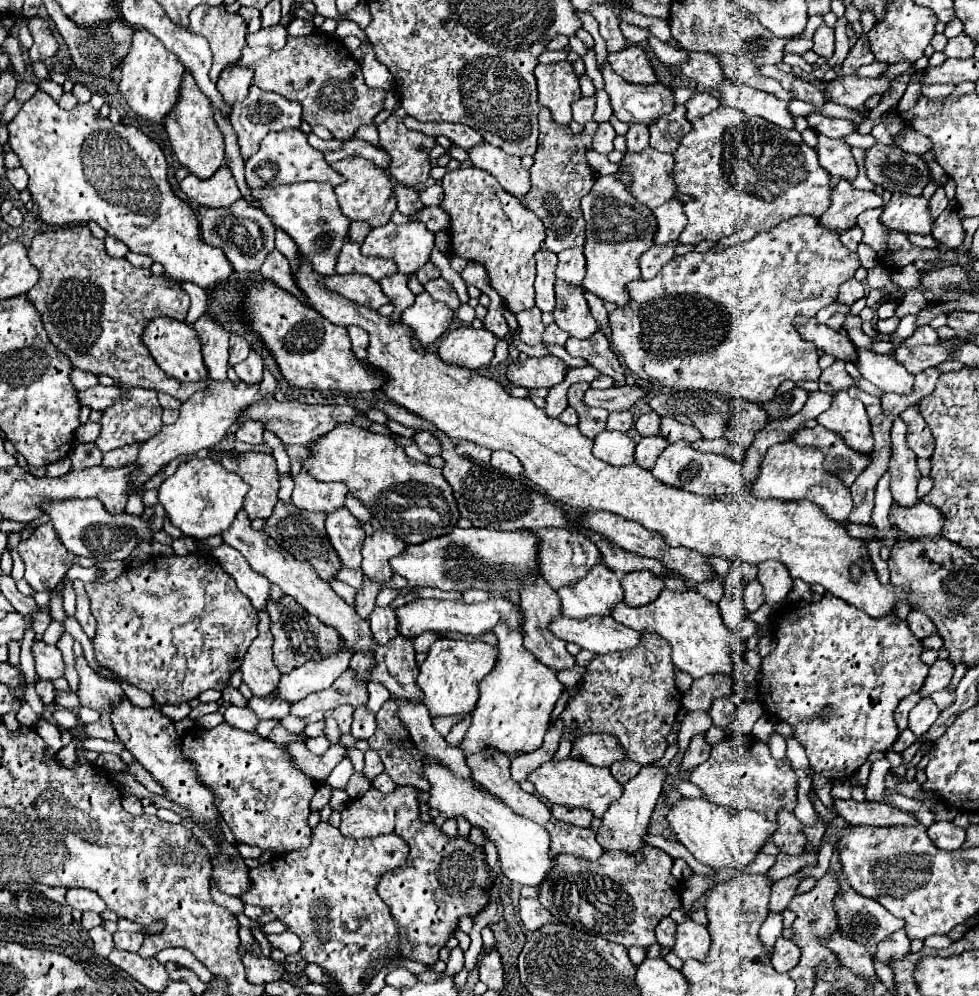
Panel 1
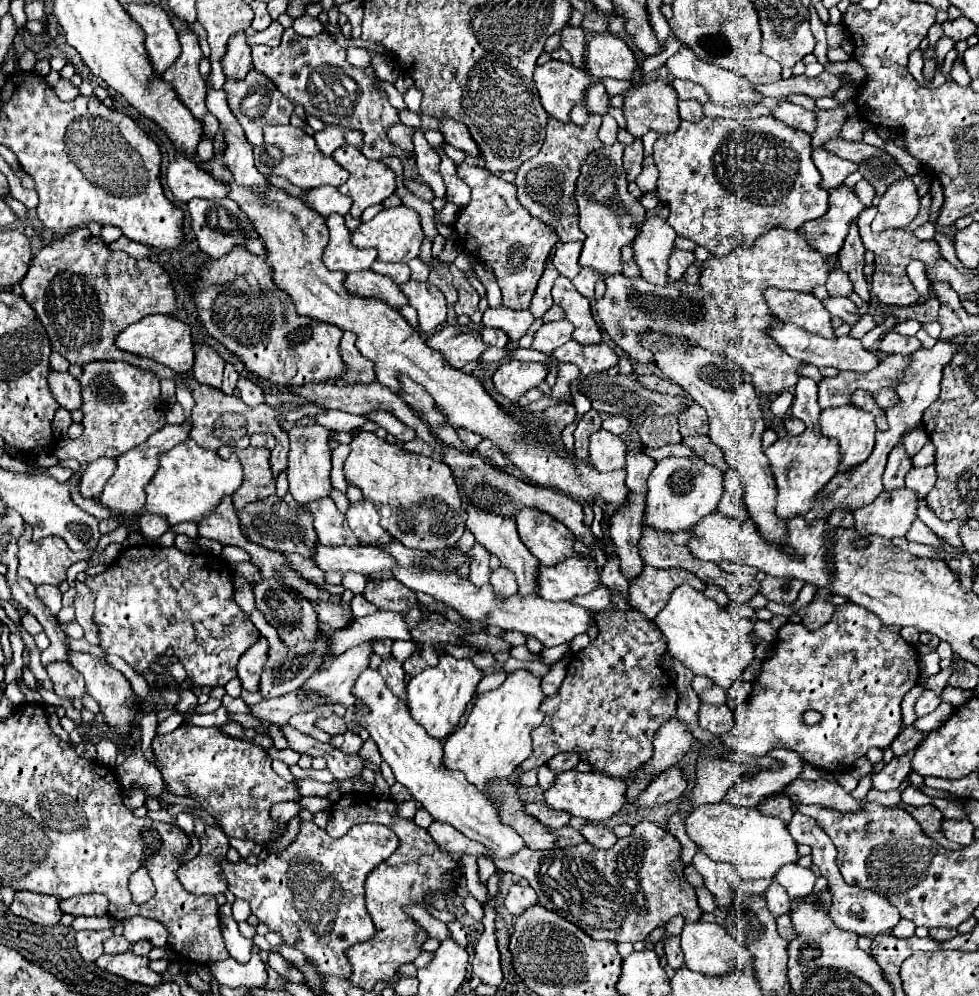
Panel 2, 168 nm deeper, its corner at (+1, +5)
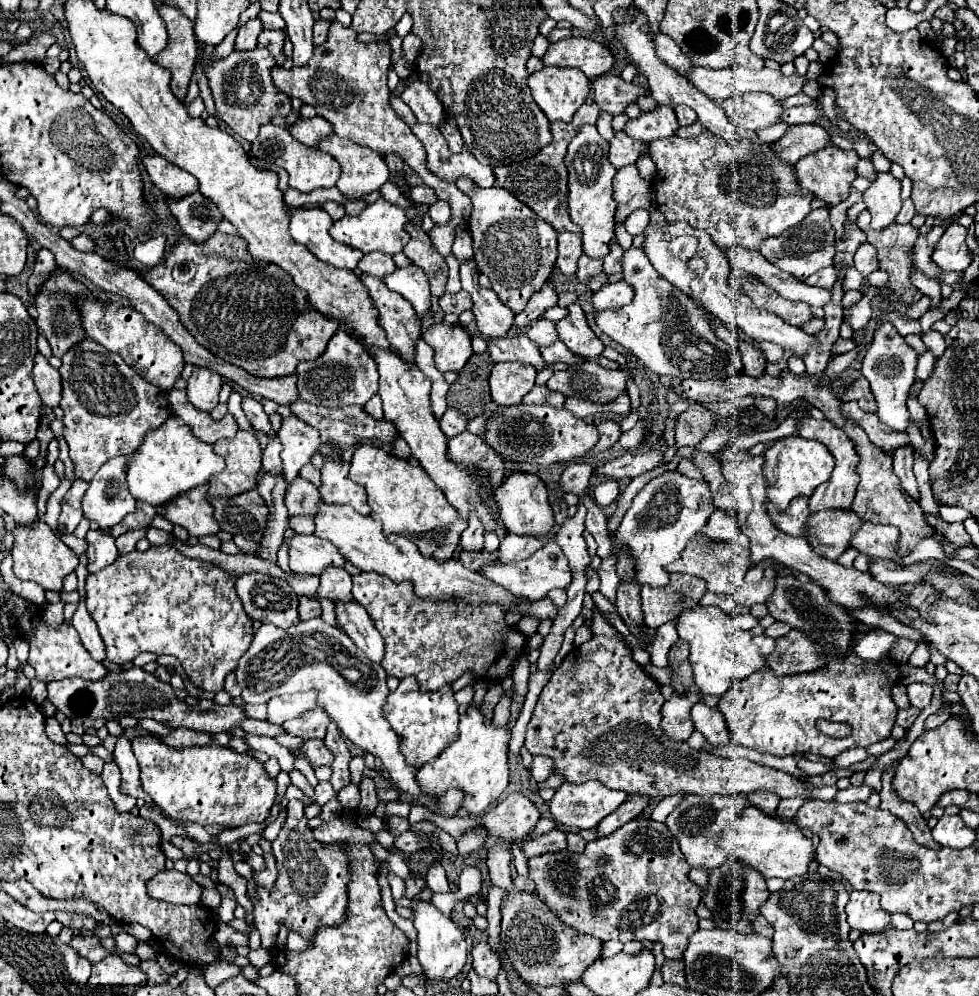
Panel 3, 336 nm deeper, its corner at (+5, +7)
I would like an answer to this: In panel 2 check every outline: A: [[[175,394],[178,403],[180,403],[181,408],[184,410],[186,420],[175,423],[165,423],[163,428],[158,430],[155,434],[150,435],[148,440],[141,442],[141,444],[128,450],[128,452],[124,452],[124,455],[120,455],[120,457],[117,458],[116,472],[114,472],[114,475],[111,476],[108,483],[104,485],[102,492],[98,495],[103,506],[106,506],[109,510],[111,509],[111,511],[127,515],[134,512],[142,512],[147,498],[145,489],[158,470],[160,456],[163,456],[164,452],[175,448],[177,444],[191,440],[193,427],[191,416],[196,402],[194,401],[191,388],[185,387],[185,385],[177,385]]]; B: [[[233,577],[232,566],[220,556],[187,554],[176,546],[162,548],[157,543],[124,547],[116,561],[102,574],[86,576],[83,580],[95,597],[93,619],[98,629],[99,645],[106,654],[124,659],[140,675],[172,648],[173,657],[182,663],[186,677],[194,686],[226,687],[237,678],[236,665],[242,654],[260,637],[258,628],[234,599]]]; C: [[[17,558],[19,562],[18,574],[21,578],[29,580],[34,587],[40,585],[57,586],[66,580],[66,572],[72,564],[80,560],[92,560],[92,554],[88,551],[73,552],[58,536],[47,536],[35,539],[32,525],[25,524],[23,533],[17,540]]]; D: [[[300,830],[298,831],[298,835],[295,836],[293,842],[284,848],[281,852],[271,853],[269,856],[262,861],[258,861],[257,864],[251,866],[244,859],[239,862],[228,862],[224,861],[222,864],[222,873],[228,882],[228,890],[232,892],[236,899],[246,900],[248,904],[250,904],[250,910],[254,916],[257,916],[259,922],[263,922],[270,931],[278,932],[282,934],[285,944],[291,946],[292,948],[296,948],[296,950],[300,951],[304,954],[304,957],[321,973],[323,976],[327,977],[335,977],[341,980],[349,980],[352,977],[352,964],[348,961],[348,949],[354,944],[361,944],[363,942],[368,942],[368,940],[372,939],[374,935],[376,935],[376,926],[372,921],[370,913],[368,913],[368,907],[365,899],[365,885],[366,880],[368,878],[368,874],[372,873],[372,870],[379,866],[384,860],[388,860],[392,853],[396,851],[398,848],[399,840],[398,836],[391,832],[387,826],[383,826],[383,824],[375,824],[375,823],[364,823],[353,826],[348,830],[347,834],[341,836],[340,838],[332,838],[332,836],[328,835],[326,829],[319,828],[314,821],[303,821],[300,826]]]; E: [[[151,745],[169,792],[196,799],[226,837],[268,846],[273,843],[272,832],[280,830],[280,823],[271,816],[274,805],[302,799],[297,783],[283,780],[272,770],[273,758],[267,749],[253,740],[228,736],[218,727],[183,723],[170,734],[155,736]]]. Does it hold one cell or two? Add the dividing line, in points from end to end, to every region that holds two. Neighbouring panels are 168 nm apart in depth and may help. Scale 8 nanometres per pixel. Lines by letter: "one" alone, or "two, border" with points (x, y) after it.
A: one
B: one
C: one
D: one
E: one

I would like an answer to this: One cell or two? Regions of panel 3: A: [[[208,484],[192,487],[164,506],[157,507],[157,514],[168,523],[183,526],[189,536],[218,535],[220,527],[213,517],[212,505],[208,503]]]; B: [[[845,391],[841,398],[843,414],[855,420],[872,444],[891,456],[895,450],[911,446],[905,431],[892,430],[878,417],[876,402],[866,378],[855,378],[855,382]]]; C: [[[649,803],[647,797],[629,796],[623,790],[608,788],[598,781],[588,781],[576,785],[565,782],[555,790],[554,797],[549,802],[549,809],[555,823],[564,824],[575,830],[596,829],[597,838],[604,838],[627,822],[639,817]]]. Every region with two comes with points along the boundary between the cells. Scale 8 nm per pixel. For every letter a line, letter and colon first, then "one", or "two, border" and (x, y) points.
A: one
B: two, border (843, 403), (845, 401), (854, 401), (862, 409), (876, 413)
C: two, border (628, 795), (611, 812), (595, 828)

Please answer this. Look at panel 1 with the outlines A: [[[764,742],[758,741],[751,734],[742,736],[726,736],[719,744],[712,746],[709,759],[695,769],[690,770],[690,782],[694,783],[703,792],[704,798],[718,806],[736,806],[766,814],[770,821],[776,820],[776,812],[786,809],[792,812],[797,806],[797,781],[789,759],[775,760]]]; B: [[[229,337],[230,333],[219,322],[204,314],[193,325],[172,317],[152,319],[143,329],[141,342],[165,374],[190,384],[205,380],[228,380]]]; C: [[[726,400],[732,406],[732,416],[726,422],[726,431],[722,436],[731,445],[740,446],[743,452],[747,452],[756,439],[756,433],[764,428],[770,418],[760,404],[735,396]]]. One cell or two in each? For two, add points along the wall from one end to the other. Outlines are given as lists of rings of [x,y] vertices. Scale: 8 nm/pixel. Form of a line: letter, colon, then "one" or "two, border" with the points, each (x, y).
A: one
B: two, border (193, 325), (196, 337), (200, 342), (202, 361), (206, 368), (208, 379)
C: one

